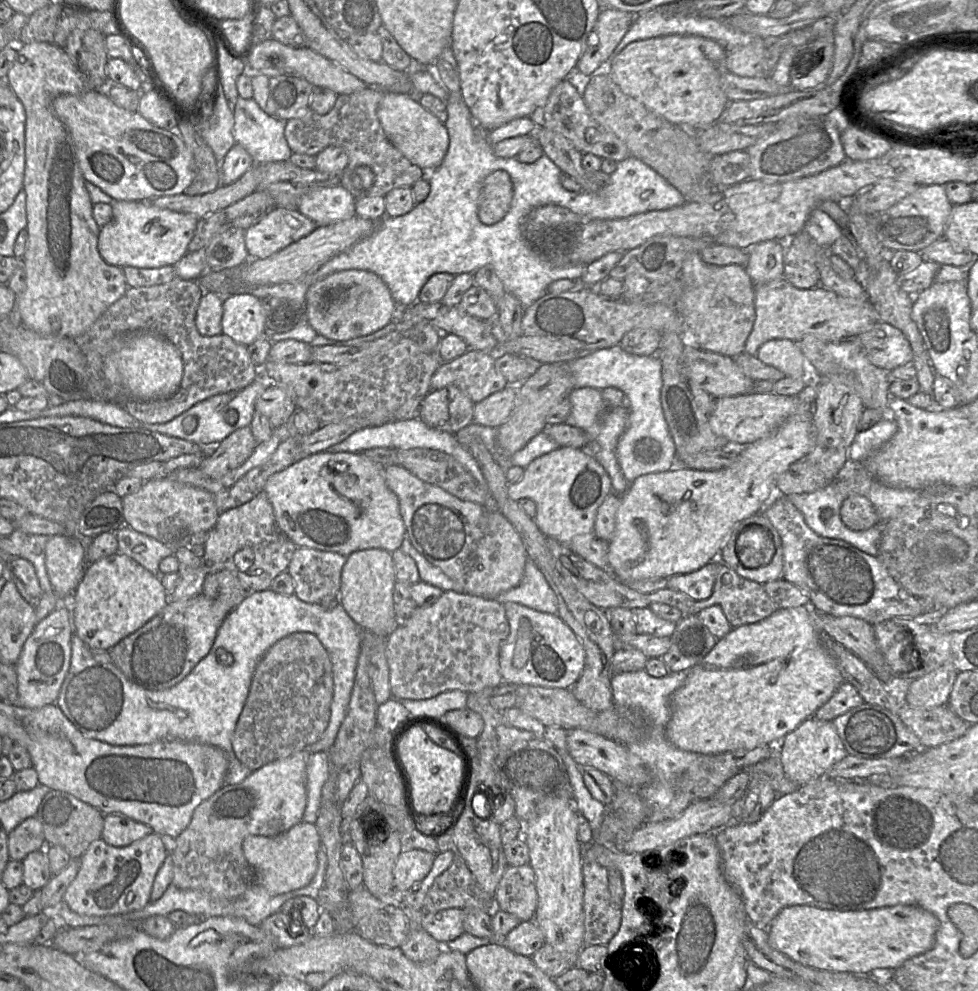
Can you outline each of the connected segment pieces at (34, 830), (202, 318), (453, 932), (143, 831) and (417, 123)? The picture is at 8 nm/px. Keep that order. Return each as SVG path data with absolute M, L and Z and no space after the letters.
M34 816L26 819L8 834L8 854L11 860L23 861L31 852L47 846L43 826Z
M214 291L202 295L195 317L195 325L202 335L215 336L223 333L223 298Z
M452 908L435 913L425 912L422 927L438 942L447 943L464 933L464 911Z
M106 814L101 839L111 846L125 847L151 833L149 826L123 814Z
M384 92L377 117L388 140L414 165L426 172L438 167L444 159L449 136L445 127L436 116L426 110L412 95Z

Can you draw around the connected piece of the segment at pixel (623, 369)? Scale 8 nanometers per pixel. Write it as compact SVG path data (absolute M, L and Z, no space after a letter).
M620 345L600 349L567 362L574 388L590 387L602 390L615 387L622 390L629 410L628 425L620 437L616 456L625 479L631 483L639 476L670 470L677 460L677 450L669 431L661 404L662 374L658 354L641 356L628 353Z

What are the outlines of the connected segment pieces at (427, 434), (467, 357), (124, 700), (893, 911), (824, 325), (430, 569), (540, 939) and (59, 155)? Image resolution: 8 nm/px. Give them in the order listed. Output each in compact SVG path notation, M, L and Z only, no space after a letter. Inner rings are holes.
M420 418L393 421L377 427L366 427L351 434L348 438L346 438L342 442L329 447L326 451L331 453L337 453L337 452L362 453L365 450L373 448L394 448L394 449L428 448L428 449L440 450L453 456L480 483L486 483L482 470L477 460L474 458L471 451L469 450L469 448L461 445L453 433L431 428L427 424L425 424Z
M469 349L462 356L442 363L431 378L431 389L437 390L454 385L464 391L474 403L479 403L490 395L506 388L506 378L495 367L495 355Z
M270 589L249 593L238 606L228 613L208 654L183 680L164 690L148 690L133 683L114 665L108 650L93 649L73 633L69 670L55 703L83 736L110 745L142 745L164 739L175 739L217 747L225 753L228 760L224 784L238 784L253 771L237 760L232 748L232 735L247 699L256 666L268 649L280 639L295 632L313 633L330 656L333 677L333 698L327 729L321 738L307 749L307 805L302 821L315 824L321 807L322 788L328 778L328 751L336 740L348 710L360 653L362 631L365 630L360 628L340 603L333 609L327 610L320 603L304 602L295 594L283 595ZM219 648L231 653L233 656L231 664L227 665L218 659L216 651Z
M913 905L868 910L825 910L811 906L784 908L767 929L771 944L793 961L818 970L869 975L875 969L896 969L934 944L937 918Z
M784 277L754 285L754 307L755 320L744 347L744 352L752 356L756 356L760 346L771 339L788 339L797 342L806 335L814 335L822 341L840 342L857 337L879 321L878 314L869 300L857 301L840 298L822 284L810 289L799 289Z
M407 534L403 539L400 550L409 555L416 562L420 581L436 586L444 592L452 590L458 593L464 593L462 588L454 580L448 577L440 568L427 561L419 553Z
M534 921L520 922L501 944L515 954L532 957L545 944L543 931Z
M31 42L17 45L17 53L12 66L10 67L5 82L12 89L17 98L21 101L26 112L25 126L25 176L23 189L26 192L26 212L27 212L27 227L28 239L26 243L26 251L21 259L21 266L25 268L26 273L26 289L17 298L17 308L19 321L22 326L28 328L41 336L58 336L75 339L83 335L88 328L106 311L106 309L120 299L127 291L128 285L124 276L123 269L106 263L98 251L98 236L100 227L93 218L93 204L85 187L86 180L80 170L76 150L73 139L54 112L52 102L55 97L63 94L78 95L89 91L83 80L83 76L73 63L66 51L54 43L48 42Z

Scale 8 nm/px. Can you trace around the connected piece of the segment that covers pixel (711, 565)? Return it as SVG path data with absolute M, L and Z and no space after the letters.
M719 559L712 560L696 571L675 574L668 578L667 587L696 600L707 599L712 593L720 562Z

